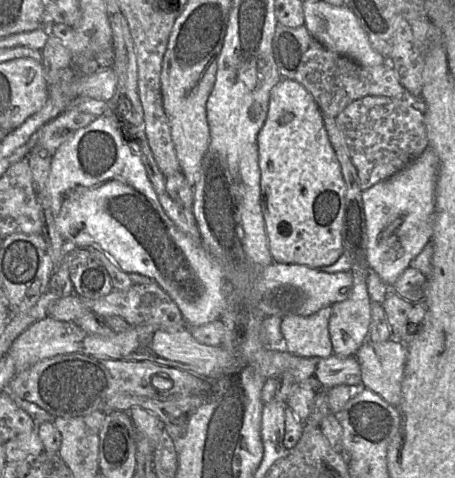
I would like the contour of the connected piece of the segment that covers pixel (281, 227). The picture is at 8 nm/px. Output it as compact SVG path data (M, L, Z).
M281 78L271 89L266 120L257 135L257 149L260 204L268 247L274 262L314 269L332 265L343 253L346 185L324 127L322 112L312 95L300 83Z

